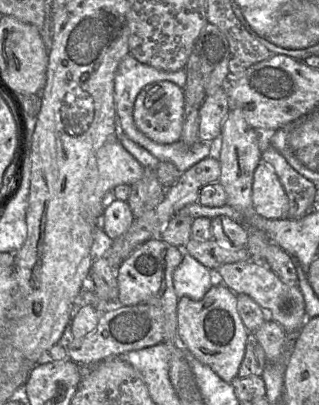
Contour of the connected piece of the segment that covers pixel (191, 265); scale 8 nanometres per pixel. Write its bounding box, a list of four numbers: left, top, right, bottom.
[173,252,212,300]

